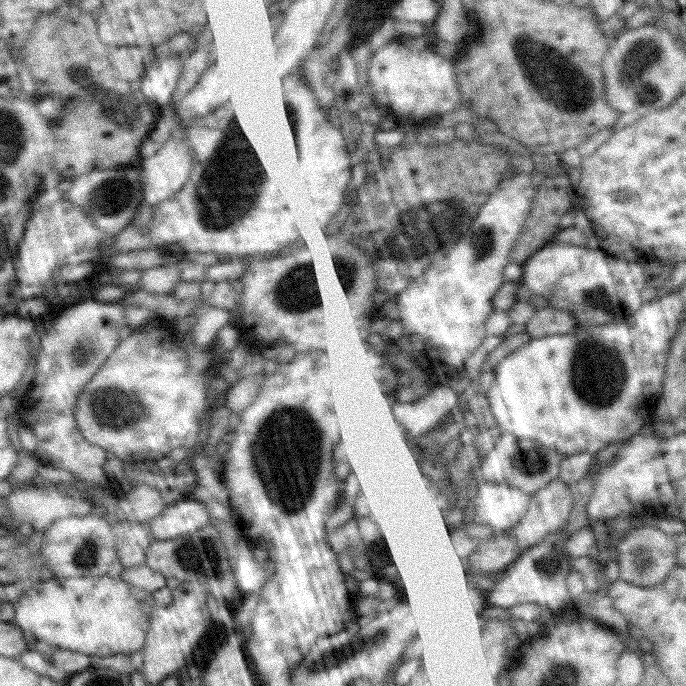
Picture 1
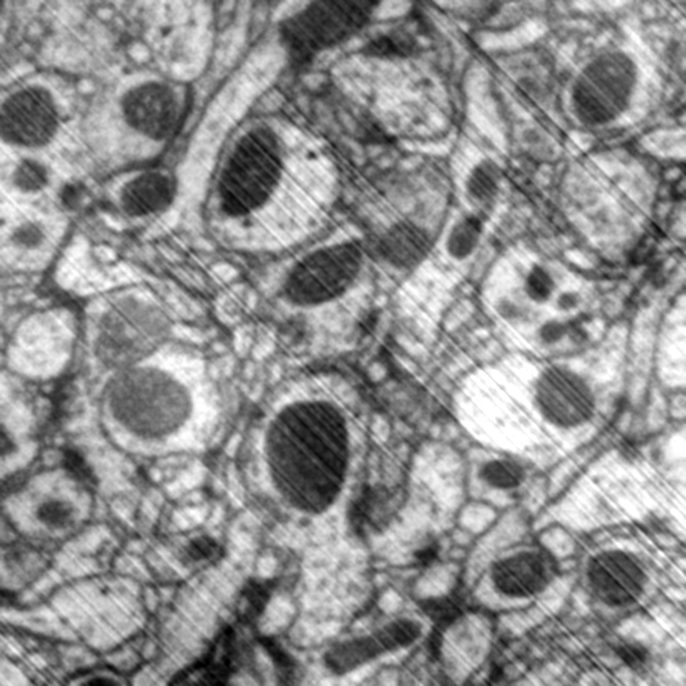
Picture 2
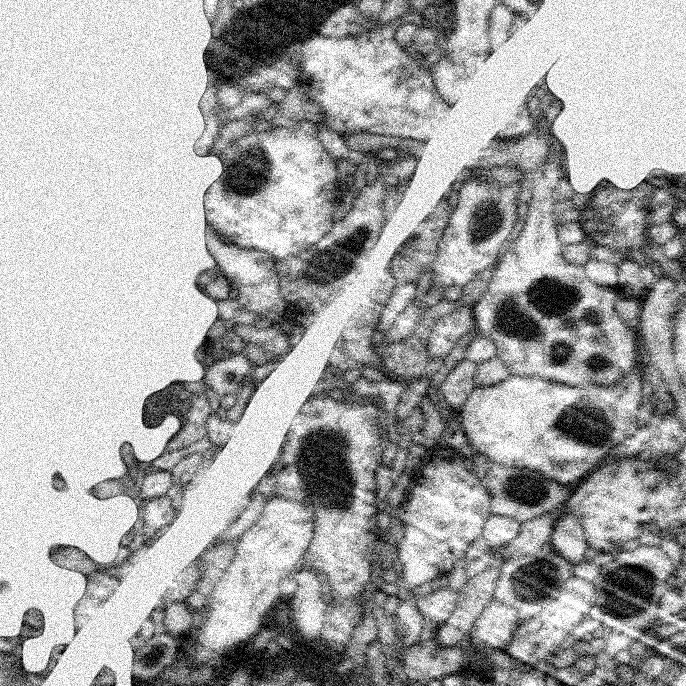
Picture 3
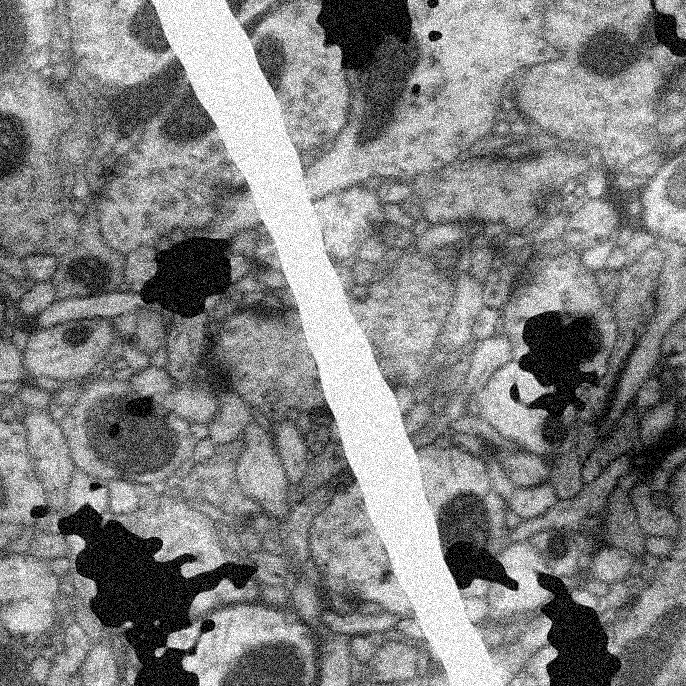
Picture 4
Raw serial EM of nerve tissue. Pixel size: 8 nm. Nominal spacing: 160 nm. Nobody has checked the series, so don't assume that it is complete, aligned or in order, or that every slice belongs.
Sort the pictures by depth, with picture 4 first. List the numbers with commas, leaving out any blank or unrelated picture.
4, 3, 2, 1

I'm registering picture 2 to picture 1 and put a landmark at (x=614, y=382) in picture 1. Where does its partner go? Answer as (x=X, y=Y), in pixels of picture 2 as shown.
(x=580, y=394)

